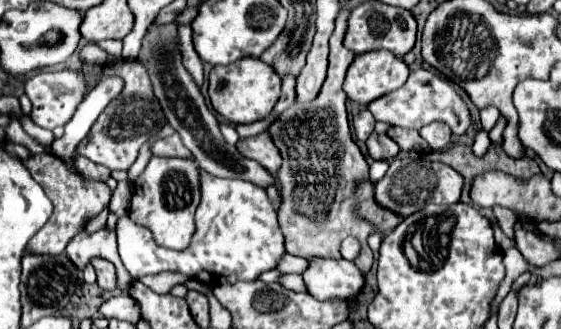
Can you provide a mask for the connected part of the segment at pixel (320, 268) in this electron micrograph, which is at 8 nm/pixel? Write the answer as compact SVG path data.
M310 257L308 269L302 273L306 291L318 299L354 297L364 287L364 277L352 261Z

